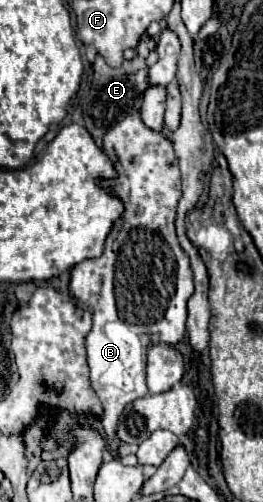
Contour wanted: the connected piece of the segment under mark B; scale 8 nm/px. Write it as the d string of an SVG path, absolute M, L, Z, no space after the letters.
M139 113L127 115L121 123L117 123L103 137L103 153L111 159L117 177L109 181L99 181L99 185L113 197L117 197L125 211L113 223L105 239L105 249L101 257L85 259L71 269L69 277L69 293L85 303L93 315L93 327L85 337L87 361L91 371L91 387L97 393L103 405L103 427L107 437L115 437L115 423L123 413L123 407L133 399L145 397L145 359L149 347L155 343L177 345L185 339L185 321L187 321L187 301L193 295L193 275L187 263L187 255L179 247L175 239L175 207L181 195L181 179L179 179L179 161L175 159L171 141L161 133L151 131Z

